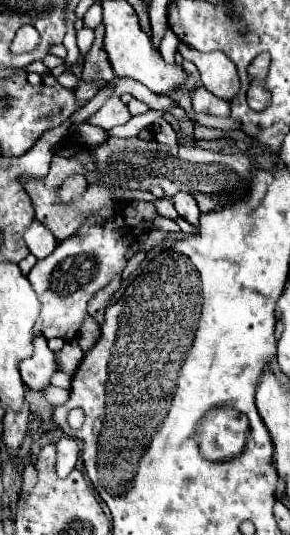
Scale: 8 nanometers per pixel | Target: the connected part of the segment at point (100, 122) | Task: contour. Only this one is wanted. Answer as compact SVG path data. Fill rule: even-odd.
M111 93L107 103L99 111L95 111L87 119L87 123L103 127L103 129L113 129L117 125L125 125L129 119L131 119L131 113L129 113L127 105L115 93Z

